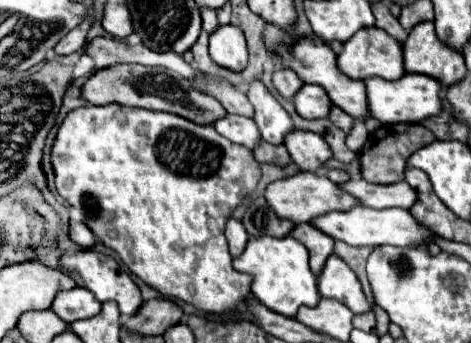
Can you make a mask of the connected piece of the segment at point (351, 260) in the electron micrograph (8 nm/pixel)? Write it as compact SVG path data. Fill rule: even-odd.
M336 242L336 256L340 256L358 276L358 280L362 282L362 288L364 288L364 294L368 298L368 302L374 302L372 300L372 292L370 292L370 286L368 286L368 280L366 280L366 258L370 254L372 248L354 248L354 246L348 246L344 242Z

